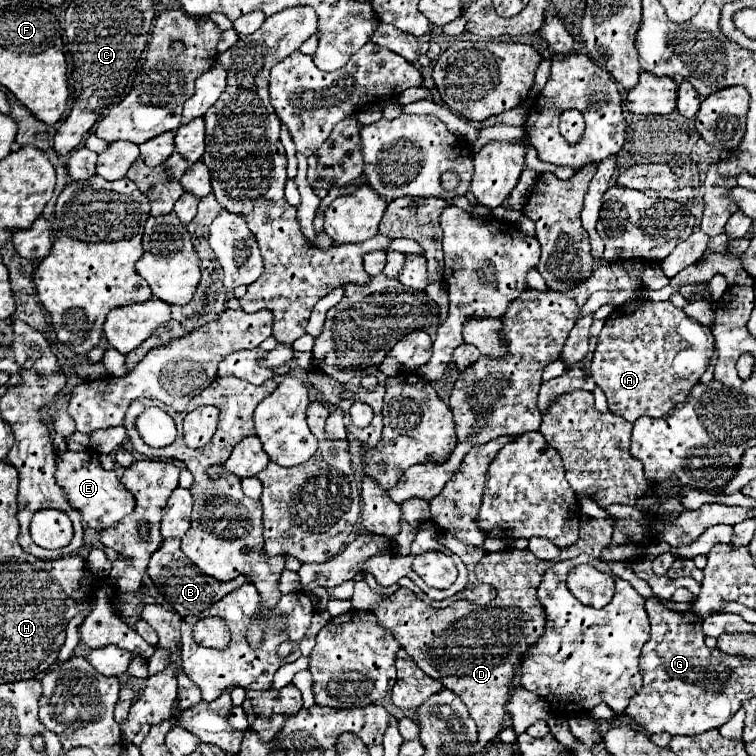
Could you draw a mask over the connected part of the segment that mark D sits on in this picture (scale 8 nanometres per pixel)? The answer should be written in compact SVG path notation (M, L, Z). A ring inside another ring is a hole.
M585 520L579 528L577 544L561 550L557 560L539 560L529 550L505 548L495 554L485 554L475 566L475 578L481 584L491 584L497 596L487 606L477 606L469 600L457 600L447 608L433 608L423 602L409 588L399 588L395 594L373 608L379 624L389 630L395 640L407 650L417 666L453 690L467 706L471 718L479 728L479 744L471 754L497 738L503 728L505 704L509 702L511 682L517 682L521 660L525 652L545 632L545 610L537 600L537 586L543 575L555 562L565 560L565 554L593 554L601 558L609 548L613 534L613 520Z

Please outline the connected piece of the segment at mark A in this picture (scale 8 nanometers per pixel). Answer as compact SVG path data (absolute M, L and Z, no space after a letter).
M631 300L605 320L591 362L591 376L605 392L609 410L627 422L639 416L663 418L699 382L713 356L713 334L671 302Z

